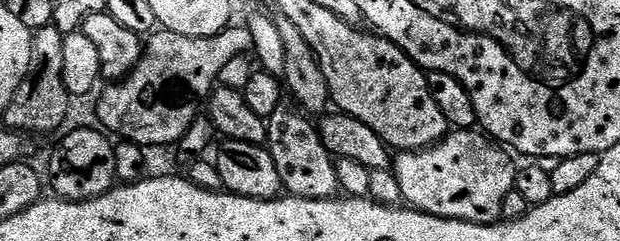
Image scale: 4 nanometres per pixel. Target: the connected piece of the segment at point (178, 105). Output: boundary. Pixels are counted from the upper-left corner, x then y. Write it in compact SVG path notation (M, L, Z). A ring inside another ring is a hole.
M228 26L216 36L182 36L166 30L156 31L146 37L143 46L143 56L138 66L118 82L106 85L107 89L99 96L99 120L108 133L123 140L131 140L143 145L144 149L159 148L162 144L178 145L179 139L186 134L189 126L200 115L201 105L210 97L216 87L221 70L233 62L233 58L250 53L252 42L250 30L246 26Z

